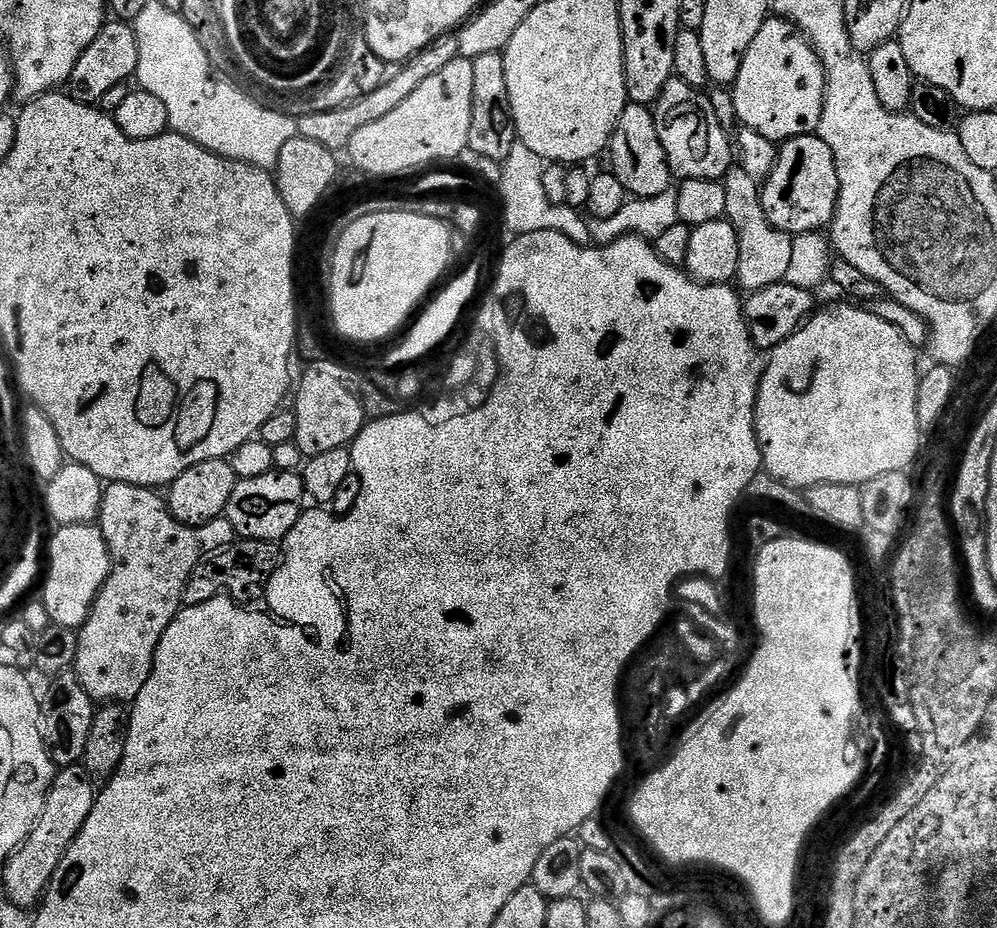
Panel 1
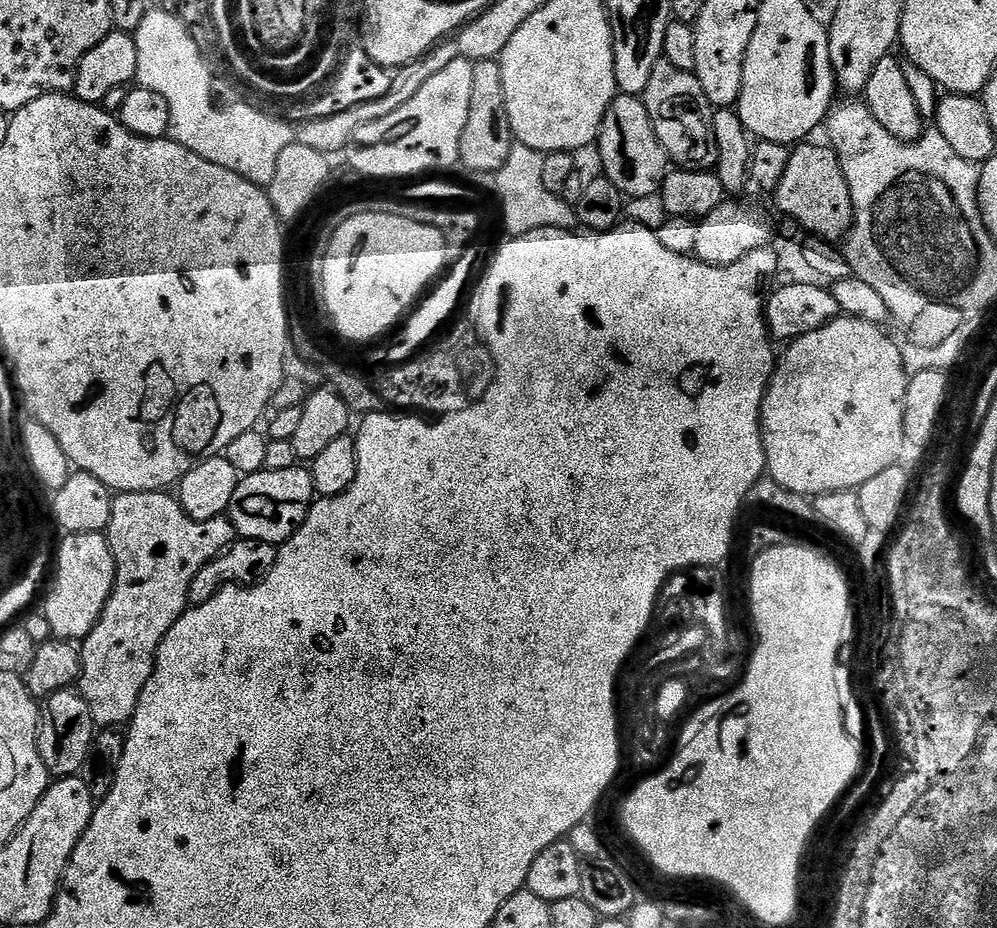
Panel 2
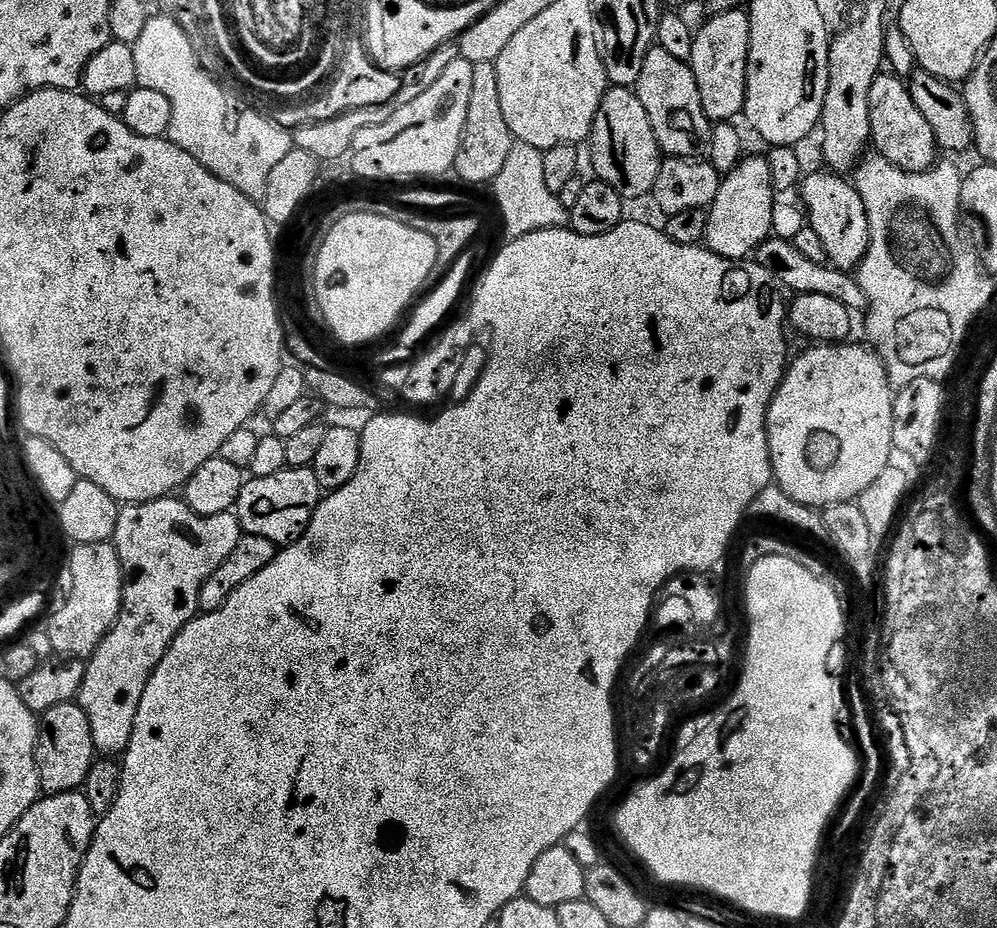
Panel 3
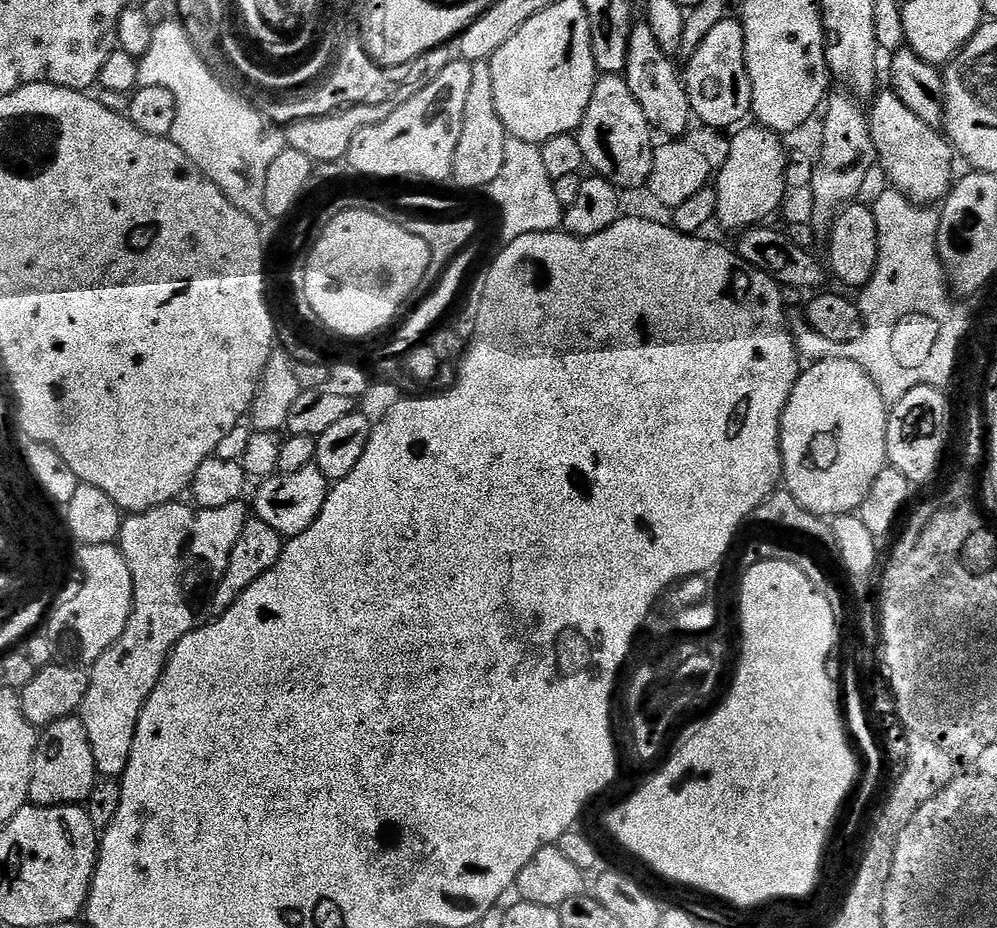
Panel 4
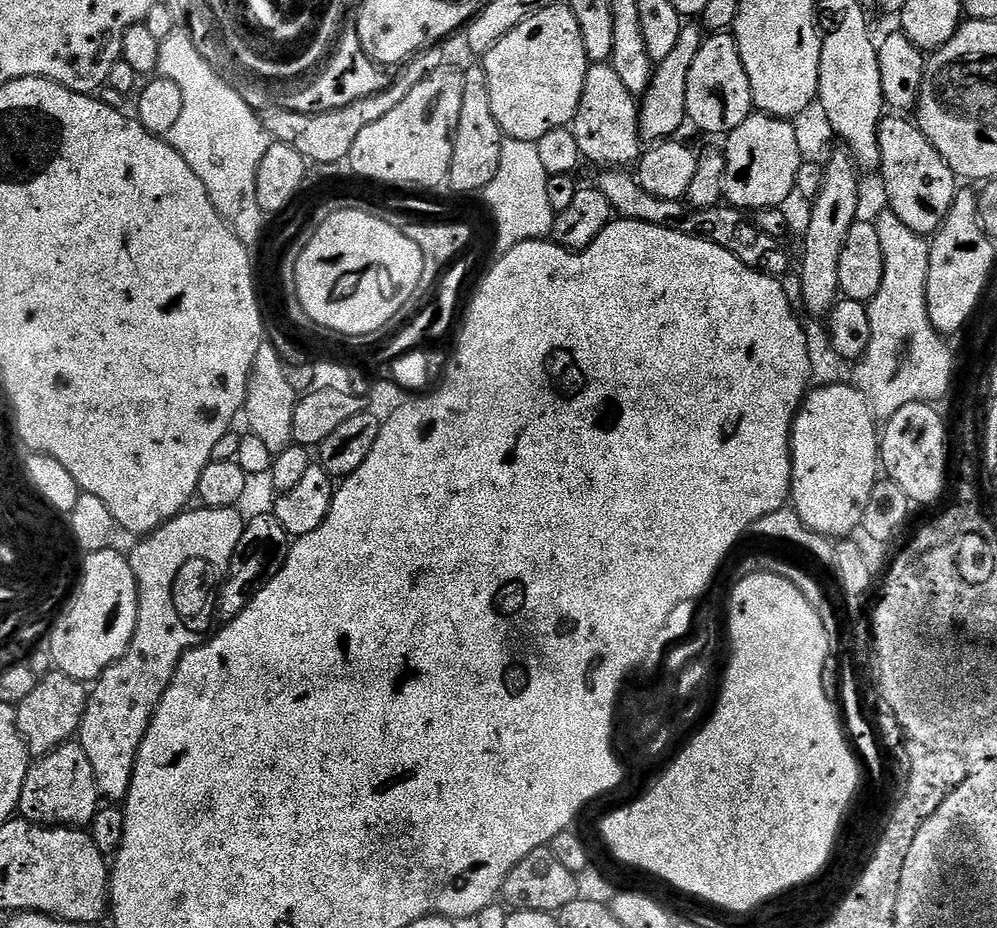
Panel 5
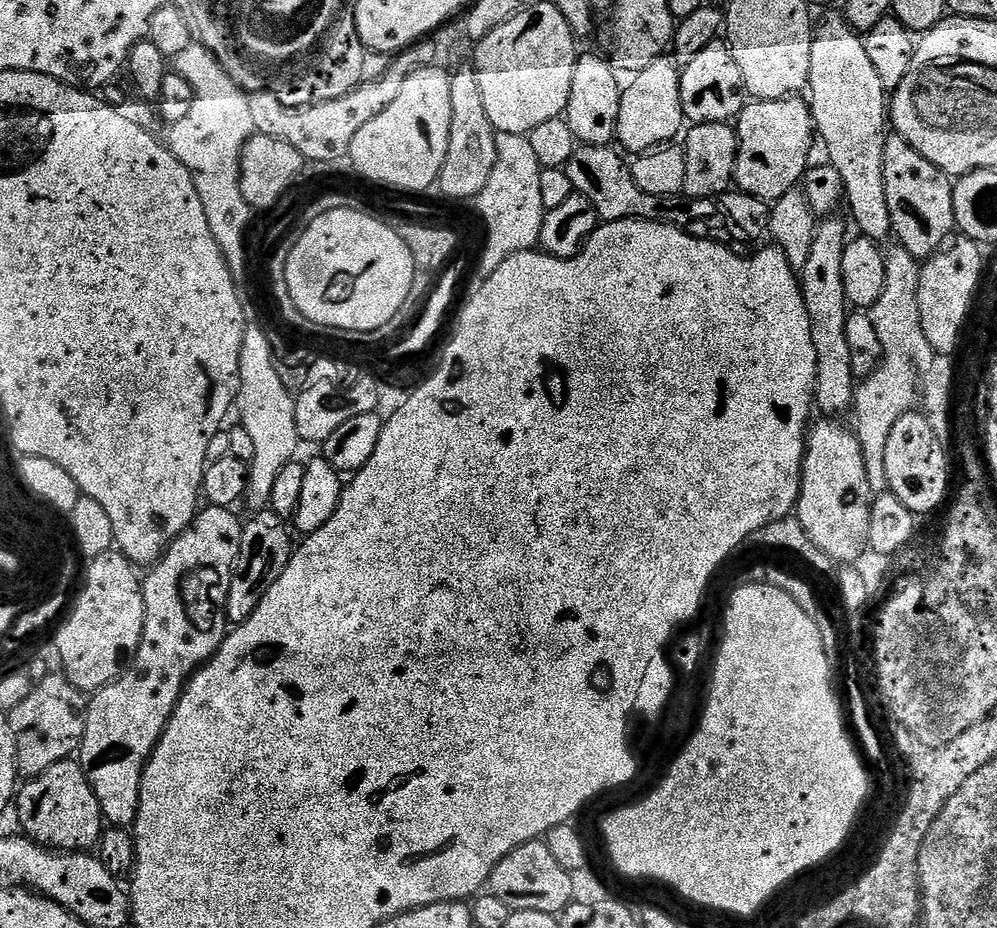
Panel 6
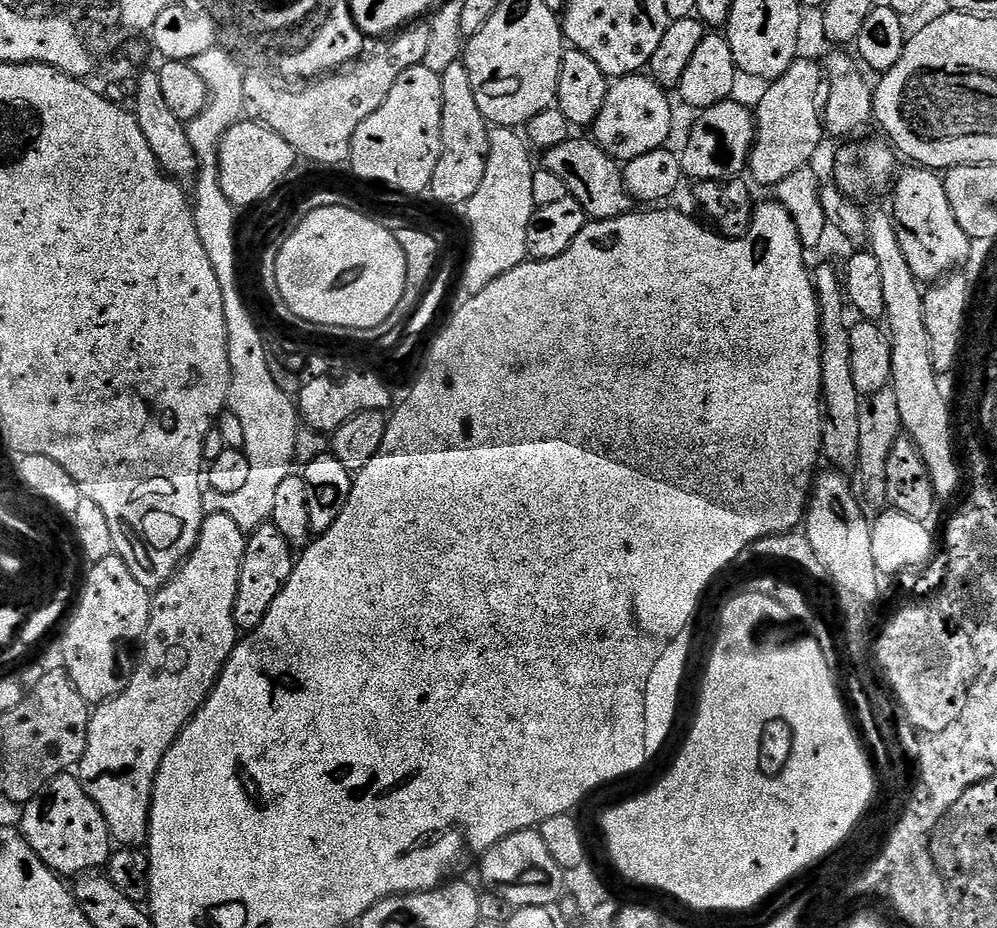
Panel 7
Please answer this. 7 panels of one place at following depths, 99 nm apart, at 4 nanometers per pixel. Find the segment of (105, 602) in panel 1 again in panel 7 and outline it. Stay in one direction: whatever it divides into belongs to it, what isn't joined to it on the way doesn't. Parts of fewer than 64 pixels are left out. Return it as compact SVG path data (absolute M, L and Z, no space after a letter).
M221 512L205 515L202 530L198 534L198 543L194 546L192 553L186 557L171 580L168 580L161 588L155 589L152 596L150 618L142 637L144 649L140 652L140 661L137 662L132 677L129 680L127 677L126 683L121 687L120 693L114 699L105 700L104 703L97 704L91 709L88 718L88 733L86 734L86 750L82 754L78 765L78 779L82 790L86 790L86 794L90 794L94 806L98 806L98 810L102 810L102 818L106 818L108 832L117 845L140 846L147 841L148 815L152 809L152 791L158 774L158 766L162 766L162 758L166 758L166 750L170 750L170 746L174 746L178 734L182 734L182 730L192 721L196 711L206 703L208 695L214 690L214 686L230 658L230 654L236 649L238 629L234 622L234 598L238 598L238 578L242 574L242 558L246 554L247 545L248 536L240 529L238 522L226 518L226 514Z

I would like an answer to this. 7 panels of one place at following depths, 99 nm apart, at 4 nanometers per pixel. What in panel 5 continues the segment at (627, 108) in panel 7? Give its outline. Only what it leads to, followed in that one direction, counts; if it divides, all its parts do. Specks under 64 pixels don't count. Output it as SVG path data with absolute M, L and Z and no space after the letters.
M688 22L681 27L678 43L674 50L666 54L666 58L655 65L652 81L642 94L638 107L640 110L640 135L648 142L663 142L677 135L683 124L686 124L686 82L690 78L690 66L694 66L694 58L698 58L698 50L702 43L702 28L699 23Z

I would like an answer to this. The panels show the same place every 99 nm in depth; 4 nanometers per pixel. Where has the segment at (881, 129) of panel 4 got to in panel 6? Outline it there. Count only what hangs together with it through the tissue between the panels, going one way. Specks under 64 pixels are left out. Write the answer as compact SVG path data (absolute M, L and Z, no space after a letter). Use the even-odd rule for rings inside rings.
M889 135L884 142L884 181L886 202L890 206L892 236L917 261L935 256L949 243L956 228L954 218L953 181L934 162L926 162L910 142L900 136ZM949 235L949 236L948 236Z

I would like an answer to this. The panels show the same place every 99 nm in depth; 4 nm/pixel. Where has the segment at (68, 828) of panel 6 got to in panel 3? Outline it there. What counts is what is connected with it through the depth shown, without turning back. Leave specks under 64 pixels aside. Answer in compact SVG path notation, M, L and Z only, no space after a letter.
M79 703L50 706L38 720L36 734L36 765L40 771L40 787L45 793L74 792L83 789L86 774L98 758L94 738L90 734L90 718Z

